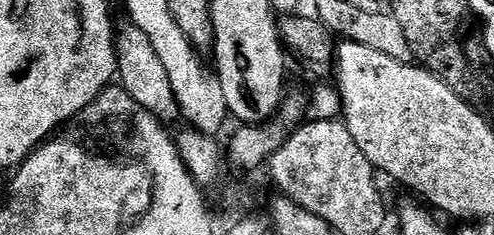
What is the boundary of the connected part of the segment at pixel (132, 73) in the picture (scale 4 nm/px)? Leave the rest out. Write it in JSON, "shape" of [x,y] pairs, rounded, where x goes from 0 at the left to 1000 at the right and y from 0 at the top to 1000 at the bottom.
{"shape":[[[263,77],[233,98],[233,247],[239,349],[283,477],[312,489],[338,532],[346,532],[354,502],[364,502],[362,434],[350,396],[350,362],[342,362],[334,277],[326,243],[318,243],[318,209],[310,209],[302,140],[289,136]]]}

